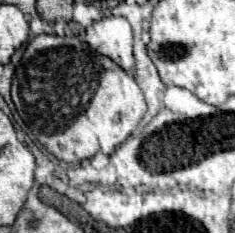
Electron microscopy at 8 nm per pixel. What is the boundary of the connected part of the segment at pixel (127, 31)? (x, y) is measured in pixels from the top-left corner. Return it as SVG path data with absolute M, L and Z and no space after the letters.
M102 17L86 27L84 41L100 55L110 57L124 71L134 69L132 57L132 27L124 17Z

